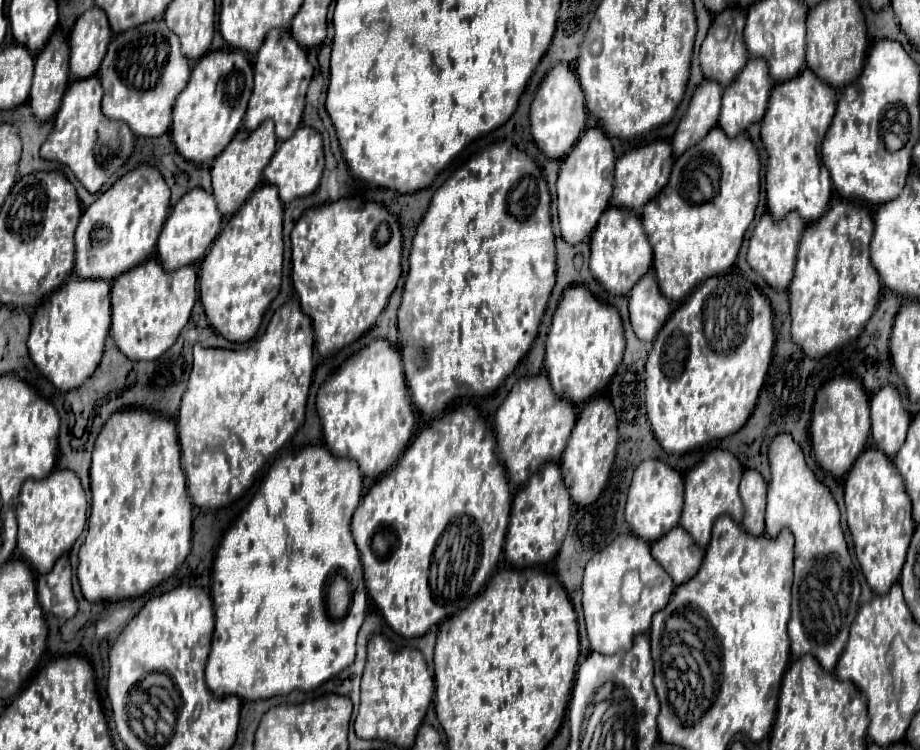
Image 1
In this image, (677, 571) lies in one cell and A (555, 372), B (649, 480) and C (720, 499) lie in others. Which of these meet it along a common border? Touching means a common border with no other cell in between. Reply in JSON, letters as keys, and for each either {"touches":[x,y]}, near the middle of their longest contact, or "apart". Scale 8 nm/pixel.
{"A":"apart","B":{"touches":[665,534]},"C":{"touches":[691,537]}}

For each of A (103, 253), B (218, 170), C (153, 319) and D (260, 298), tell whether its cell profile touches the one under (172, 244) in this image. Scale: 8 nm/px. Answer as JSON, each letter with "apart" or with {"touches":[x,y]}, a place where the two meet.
{"A":{"touches":[161,230]},"B":{"touches":[216,205]},"C":{"touches":[171,269]},"D":{"touches":[213,241]}}

